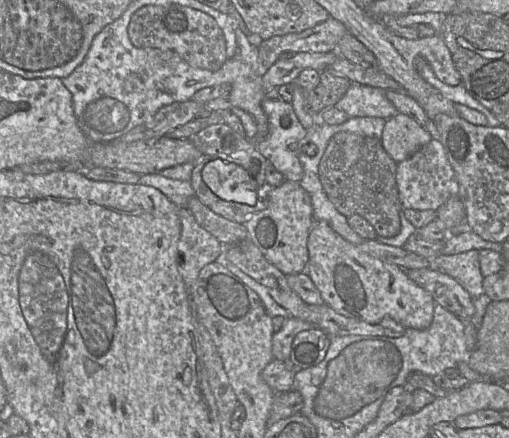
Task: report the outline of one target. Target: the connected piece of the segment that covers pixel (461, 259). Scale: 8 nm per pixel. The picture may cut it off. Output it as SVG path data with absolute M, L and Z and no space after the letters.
M469 250L454 255L441 254L429 260L429 269L443 272L454 278L471 298L484 294L484 277L480 271L478 250Z

